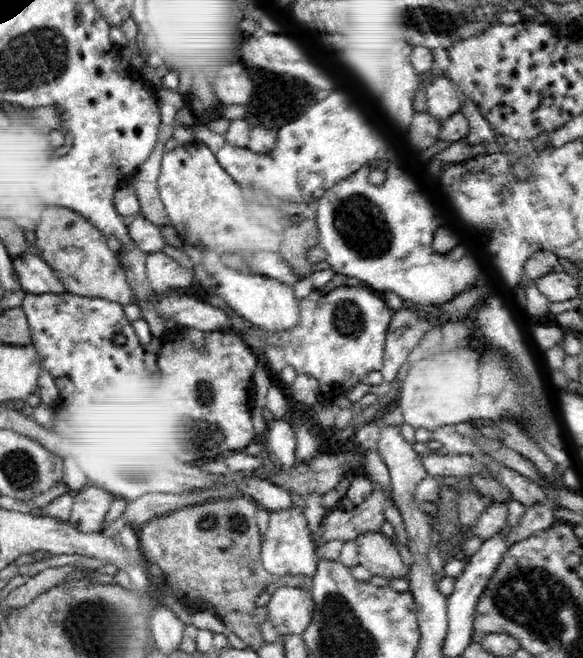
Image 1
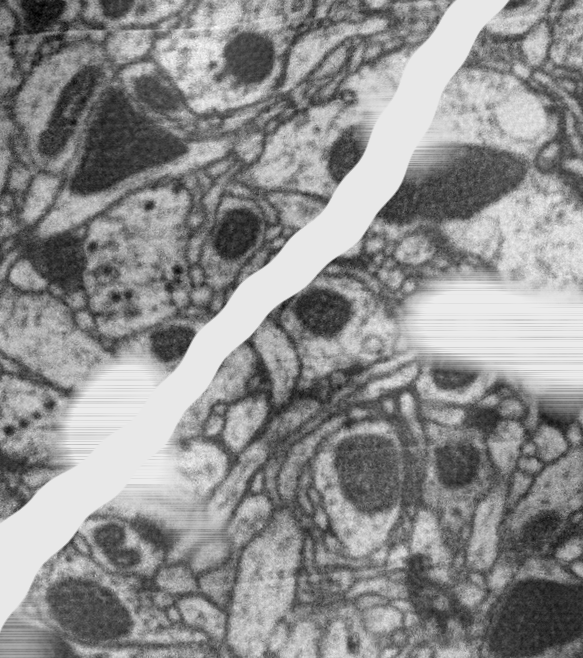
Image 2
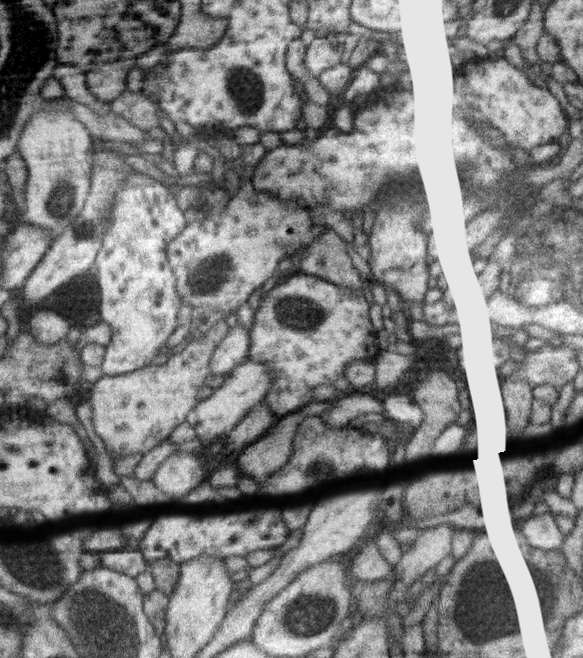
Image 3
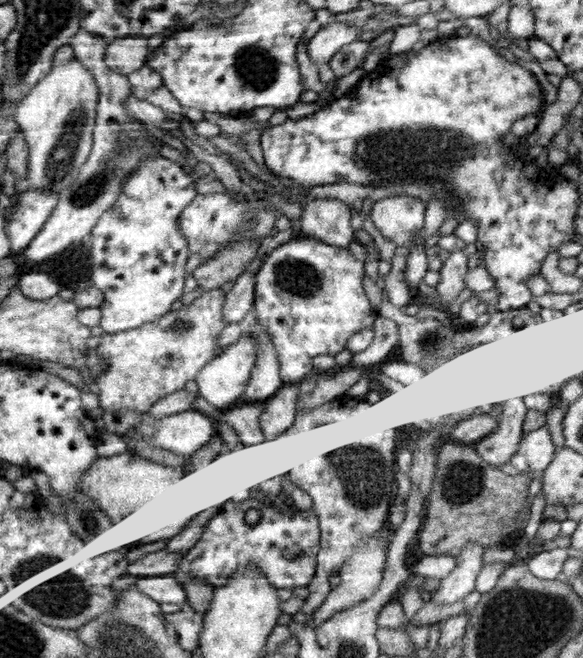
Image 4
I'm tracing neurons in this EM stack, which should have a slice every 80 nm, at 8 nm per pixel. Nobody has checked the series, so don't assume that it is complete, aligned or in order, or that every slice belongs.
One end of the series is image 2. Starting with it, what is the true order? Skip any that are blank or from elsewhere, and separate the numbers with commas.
2, 4, 3, 1

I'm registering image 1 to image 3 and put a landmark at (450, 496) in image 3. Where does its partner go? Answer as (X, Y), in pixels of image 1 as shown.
(180, 555)

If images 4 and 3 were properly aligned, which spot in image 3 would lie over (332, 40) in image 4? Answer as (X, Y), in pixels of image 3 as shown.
(319, 62)

